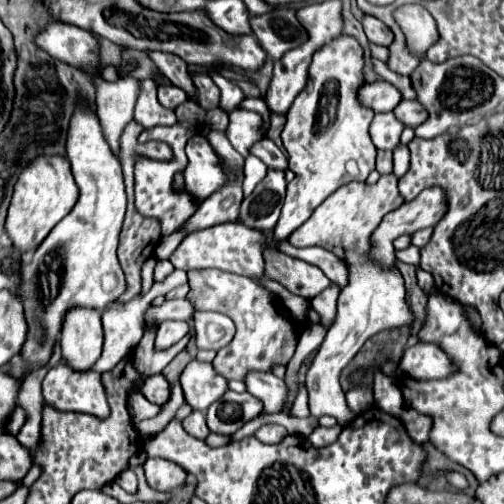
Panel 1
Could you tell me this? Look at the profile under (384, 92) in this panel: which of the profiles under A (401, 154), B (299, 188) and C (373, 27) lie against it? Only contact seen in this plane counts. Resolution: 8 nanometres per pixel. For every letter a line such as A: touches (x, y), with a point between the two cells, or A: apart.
A: apart
B: touches (362, 102)
C: apart

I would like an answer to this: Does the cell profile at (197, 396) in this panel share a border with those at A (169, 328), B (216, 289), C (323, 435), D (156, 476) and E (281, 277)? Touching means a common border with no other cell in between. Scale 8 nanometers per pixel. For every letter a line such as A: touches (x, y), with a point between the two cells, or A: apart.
A: apart
B: touches (218, 371)
C: apart
D: apart
E: apart

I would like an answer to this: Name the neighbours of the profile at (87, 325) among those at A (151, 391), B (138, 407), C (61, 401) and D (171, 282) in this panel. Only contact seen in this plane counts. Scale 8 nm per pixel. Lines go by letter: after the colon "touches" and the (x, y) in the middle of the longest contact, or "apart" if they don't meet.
A: apart
B: apart
C: touches (69, 366)
D: touches (103, 341)

